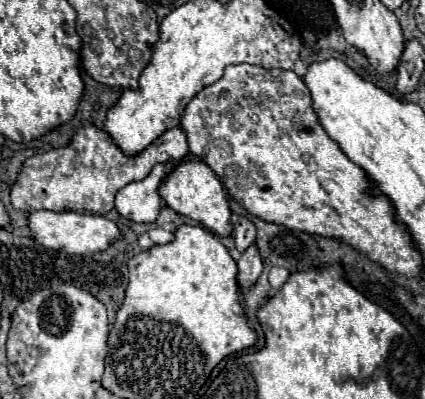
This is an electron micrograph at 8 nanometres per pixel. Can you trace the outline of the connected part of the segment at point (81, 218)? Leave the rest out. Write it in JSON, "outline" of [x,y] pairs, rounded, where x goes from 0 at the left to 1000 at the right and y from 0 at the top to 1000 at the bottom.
{"outline":[[[75,529],[71,534],[71,569],[85,604],[104,619],[122,619],[132,629],[151,629],[160,639],[216,639],[231,629],[254,624],[278,599],[287,599],[287,579],[278,564],[249,544],[212,539],[212,534],[179,534],[179,529]]]}

